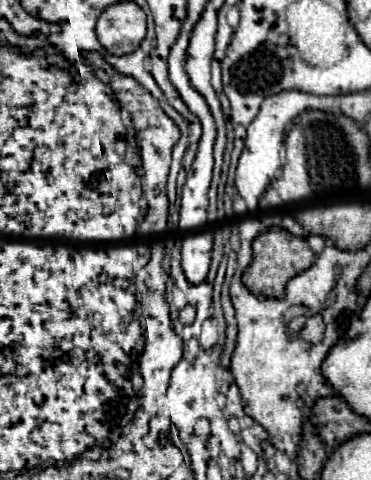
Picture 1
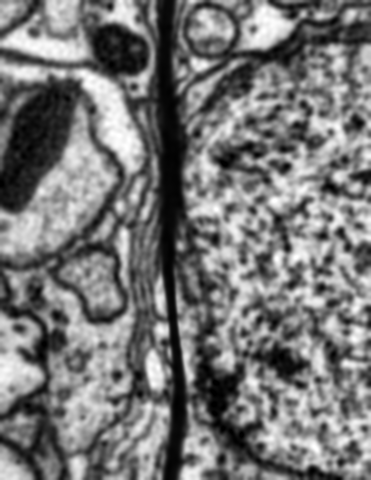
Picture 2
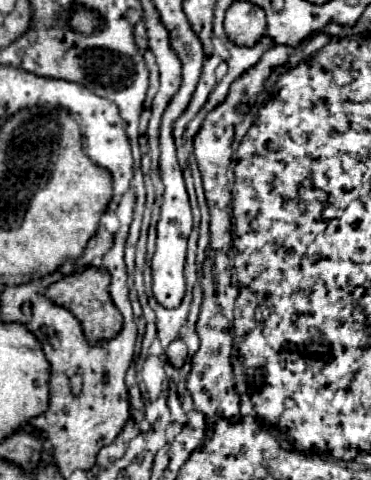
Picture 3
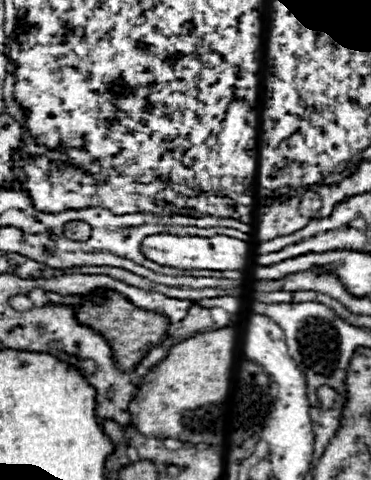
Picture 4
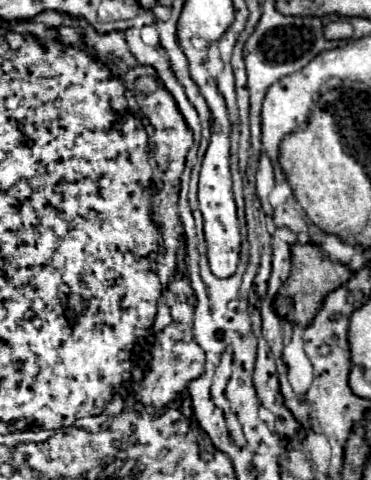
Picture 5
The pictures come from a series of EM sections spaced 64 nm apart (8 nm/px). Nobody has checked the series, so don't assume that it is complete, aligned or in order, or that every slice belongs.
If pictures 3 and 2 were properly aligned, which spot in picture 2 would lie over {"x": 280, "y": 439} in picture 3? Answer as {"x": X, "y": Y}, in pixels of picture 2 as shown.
{"x": 240, "y": 444}

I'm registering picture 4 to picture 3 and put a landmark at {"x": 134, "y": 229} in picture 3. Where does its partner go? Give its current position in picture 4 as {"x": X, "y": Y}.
{"x": 214, "y": 292}

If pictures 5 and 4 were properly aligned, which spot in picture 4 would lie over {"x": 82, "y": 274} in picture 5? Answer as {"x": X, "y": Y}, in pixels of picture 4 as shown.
{"x": 170, "y": 107}

